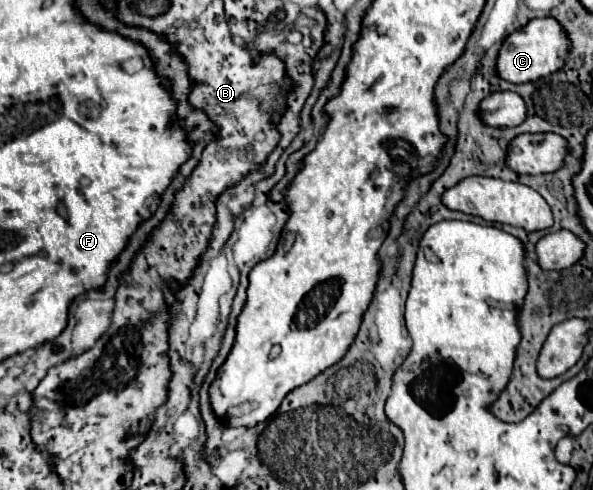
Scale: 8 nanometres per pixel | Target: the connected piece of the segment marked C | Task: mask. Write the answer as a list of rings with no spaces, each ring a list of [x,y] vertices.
[[[548,16],[548,18],[540,18],[540,20],[530,20],[524,28],[510,34],[506,38],[504,46],[500,48],[498,74],[504,80],[514,82],[514,84],[536,82],[540,78],[546,78],[550,74],[562,70],[568,52],[570,52],[568,32],[564,30],[564,26],[556,18]]]

